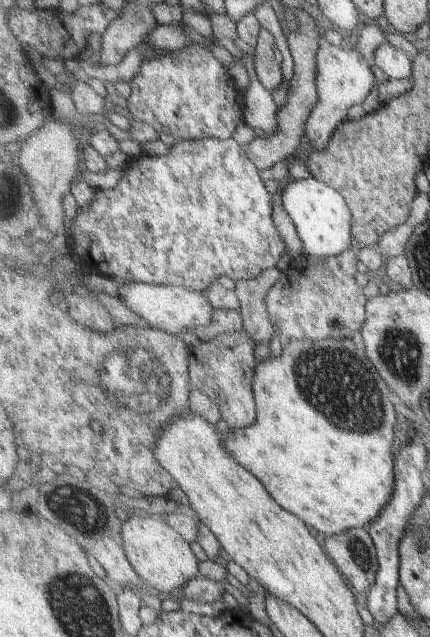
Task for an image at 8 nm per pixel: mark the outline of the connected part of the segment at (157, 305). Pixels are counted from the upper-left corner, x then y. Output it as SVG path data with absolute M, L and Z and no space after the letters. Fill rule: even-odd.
M126 282L117 297L128 309L145 319L149 326L171 335L181 335L197 326L207 327L212 323L213 309L206 300L205 292L194 292L181 286L157 285L147 282Z

